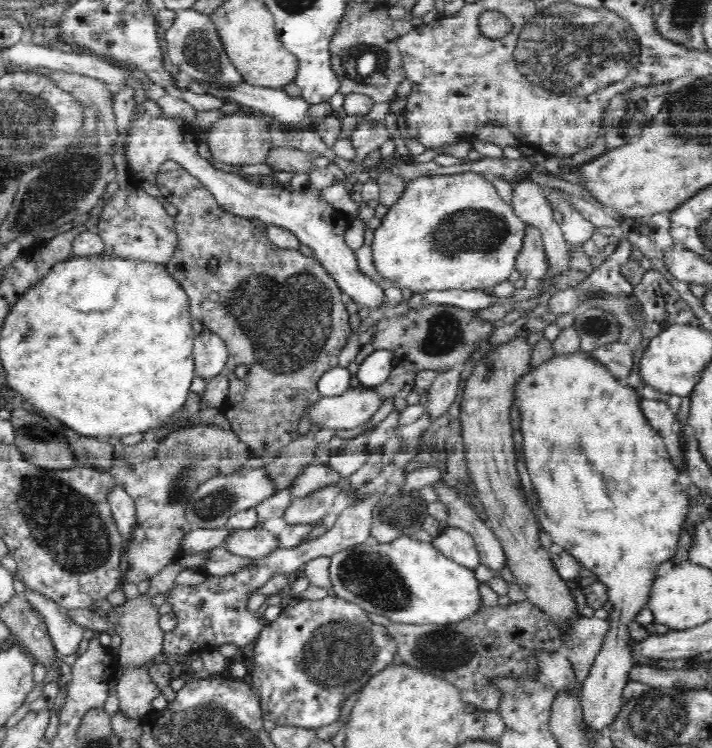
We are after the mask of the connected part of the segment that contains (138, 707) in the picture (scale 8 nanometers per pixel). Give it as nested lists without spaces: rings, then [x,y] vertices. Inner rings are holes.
[[[147,666],[123,671],[116,686],[119,710],[128,718],[141,719],[153,709],[152,700],[158,698],[162,690],[152,682]]]

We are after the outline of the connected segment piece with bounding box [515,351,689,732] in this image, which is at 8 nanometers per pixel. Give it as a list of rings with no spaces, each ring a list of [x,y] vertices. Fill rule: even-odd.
[[[582,351],[552,355],[548,362],[531,367],[529,373],[522,376],[522,380],[515,384],[515,403],[521,416],[520,430],[523,436],[523,457],[533,485],[532,510],[540,521],[540,527],[552,537],[553,543],[562,546],[565,552],[568,552],[580,562],[581,566],[594,573],[596,580],[609,589],[610,602],[616,604],[614,614],[612,614],[614,616],[612,618],[612,628],[608,628],[608,632],[605,633],[604,644],[601,645],[600,652],[596,654],[596,661],[588,677],[582,682],[582,690],[580,690],[583,721],[587,721],[587,724],[590,724],[596,732],[601,732],[602,729],[610,726],[625,704],[622,692],[627,685],[630,685],[628,672],[631,672],[632,668],[638,664],[637,657],[631,653],[630,649],[630,642],[632,642],[630,626],[632,622],[636,622],[636,614],[648,608],[648,600],[651,596],[650,588],[655,583],[652,570],[656,570],[662,562],[670,560],[676,554],[678,540],[680,540],[680,534],[682,534],[682,526],[684,526],[688,514],[687,488],[689,482],[684,481],[679,469],[675,468],[667,450],[668,445],[664,442],[662,436],[652,428],[652,425],[648,423],[648,419],[644,418],[644,413],[640,412],[640,402],[641,398],[638,399],[633,388],[620,384],[614,378],[614,375],[610,375],[610,371],[602,363],[596,361],[592,355]]]

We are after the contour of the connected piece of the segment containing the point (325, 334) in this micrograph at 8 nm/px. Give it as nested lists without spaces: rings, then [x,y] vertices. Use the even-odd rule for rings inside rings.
[[[169,160],[163,162],[157,176],[156,185],[158,186],[160,193],[169,201],[169,203],[177,208],[177,215],[174,217],[174,222],[177,237],[179,239],[174,247],[172,256],[163,265],[166,267],[166,270],[170,275],[172,275],[172,278],[176,279],[176,282],[180,283],[180,286],[186,291],[192,318],[199,320],[206,330],[212,331],[212,333],[220,336],[225,342],[229,352],[228,362],[225,366],[226,371],[224,371],[224,373],[228,375],[227,379],[229,380],[228,399],[219,409],[226,416],[231,429],[235,432],[235,435],[239,437],[240,442],[247,444],[247,447],[250,450],[250,455],[262,458],[265,463],[270,462],[281,453],[287,444],[290,444],[294,438],[297,438],[298,424],[300,424],[300,418],[302,417],[303,412],[320,398],[320,393],[317,389],[320,377],[331,368],[338,366],[338,356],[340,351],[346,346],[348,338],[352,336],[350,323],[348,323],[350,315],[348,314],[345,305],[340,301],[342,290],[314,256],[305,256],[300,253],[298,249],[280,248],[271,240],[268,240],[265,233],[261,232],[250,219],[242,219],[239,216],[226,213],[226,211],[218,205],[214,196],[206,189],[206,187],[204,187],[195,176],[192,176],[176,161]],[[240,364],[245,364],[249,367],[249,371],[243,379],[238,379],[232,373],[236,366]]]

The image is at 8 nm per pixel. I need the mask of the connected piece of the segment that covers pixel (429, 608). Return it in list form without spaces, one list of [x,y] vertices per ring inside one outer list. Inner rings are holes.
[[[410,536],[397,537],[390,543],[380,543],[370,538],[365,544],[334,554],[331,557],[330,582],[332,592],[339,598],[356,604],[366,613],[386,616],[388,620],[402,624],[450,624],[466,620],[482,609],[480,583],[474,570],[442,555],[432,542],[419,542]]]

